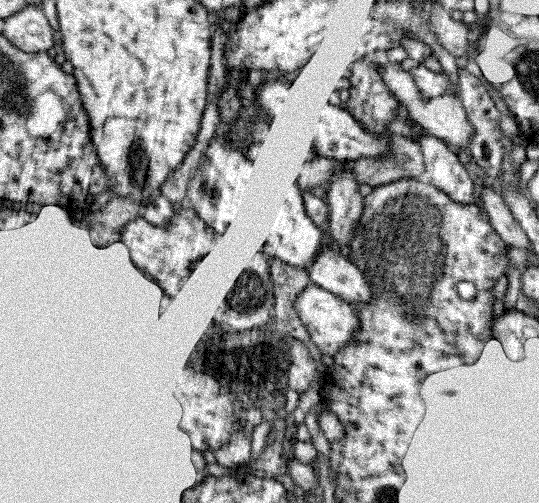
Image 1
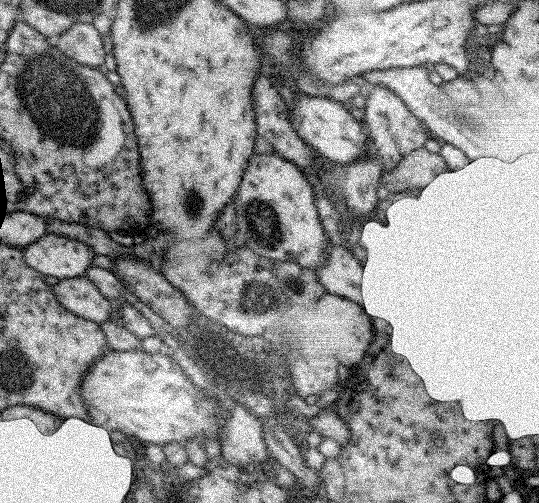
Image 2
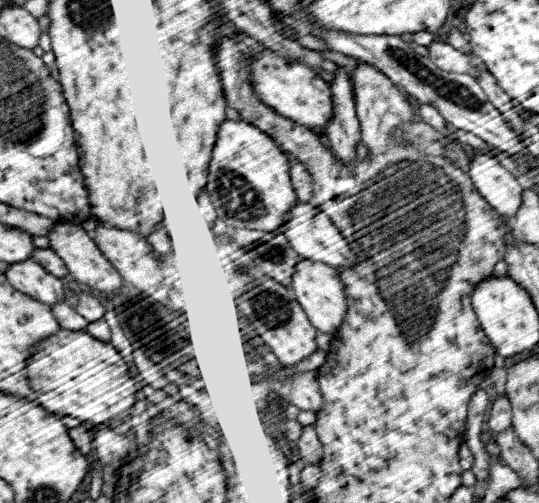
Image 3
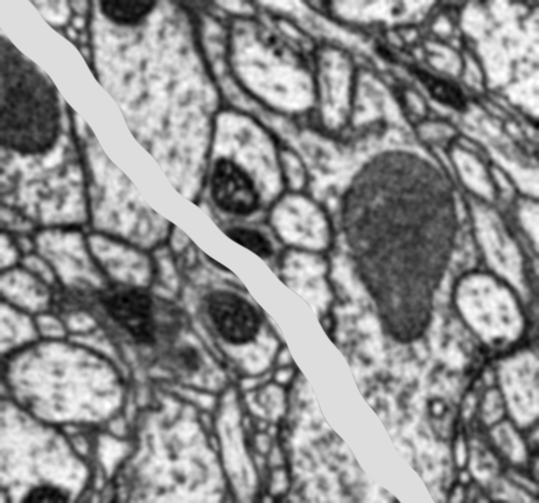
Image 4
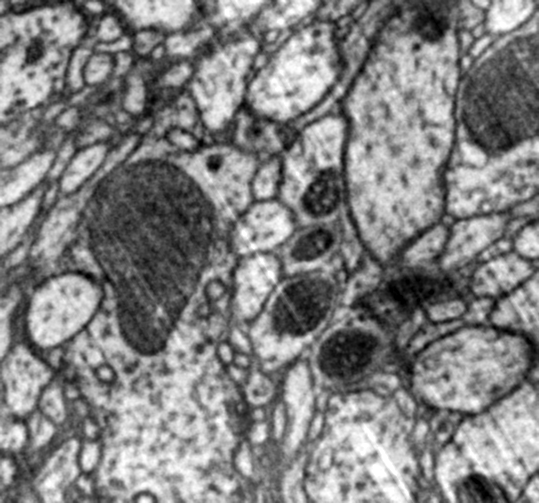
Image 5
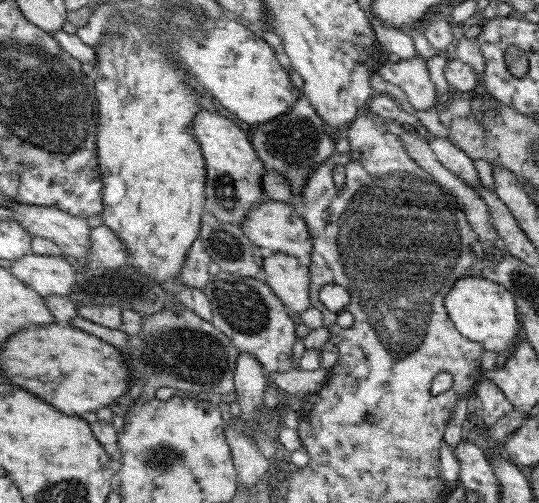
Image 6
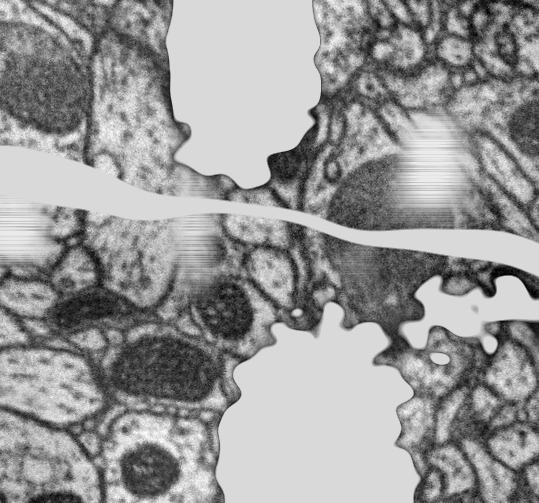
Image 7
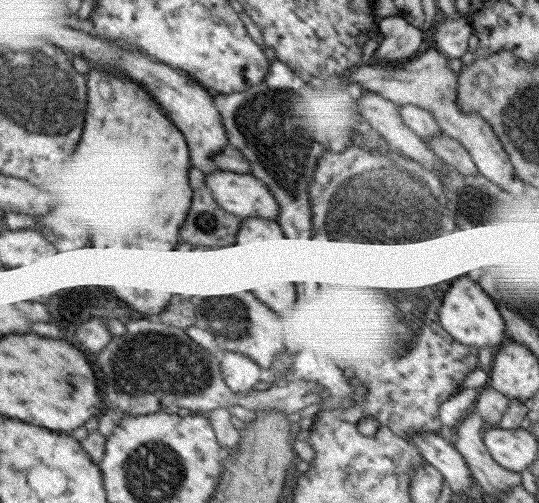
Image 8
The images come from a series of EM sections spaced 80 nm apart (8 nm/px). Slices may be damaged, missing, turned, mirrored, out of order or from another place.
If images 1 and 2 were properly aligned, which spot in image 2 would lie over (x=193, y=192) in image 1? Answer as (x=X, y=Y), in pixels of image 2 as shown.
(x=244, y=216)

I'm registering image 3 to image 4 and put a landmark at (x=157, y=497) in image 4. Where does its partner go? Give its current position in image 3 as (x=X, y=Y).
(x=153, y=493)

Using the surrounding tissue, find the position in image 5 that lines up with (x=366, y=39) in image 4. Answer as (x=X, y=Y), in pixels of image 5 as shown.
(x=186, y=49)

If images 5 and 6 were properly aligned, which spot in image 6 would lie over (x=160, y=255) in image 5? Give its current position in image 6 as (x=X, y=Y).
(x=388, y=262)

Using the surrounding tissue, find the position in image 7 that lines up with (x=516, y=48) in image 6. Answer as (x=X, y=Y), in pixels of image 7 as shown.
(x=504, y=28)

